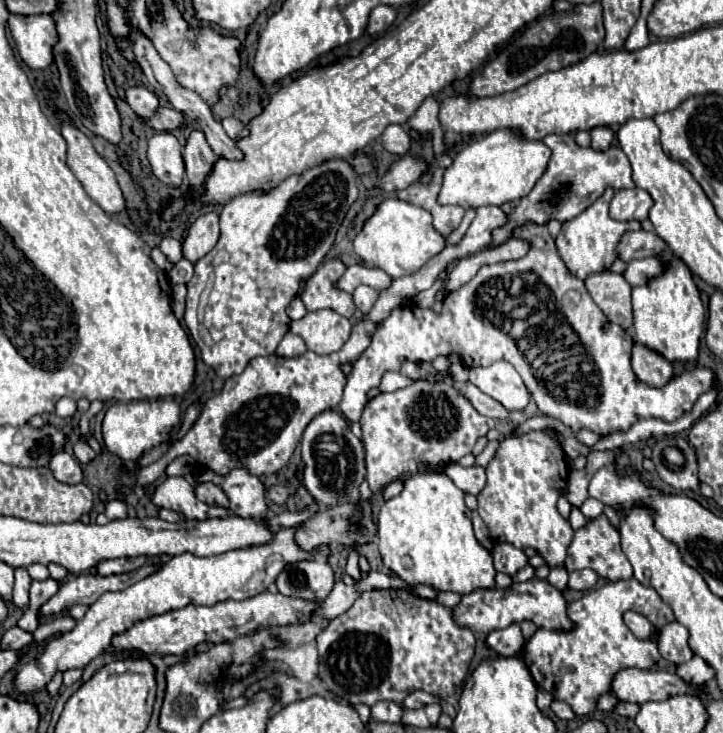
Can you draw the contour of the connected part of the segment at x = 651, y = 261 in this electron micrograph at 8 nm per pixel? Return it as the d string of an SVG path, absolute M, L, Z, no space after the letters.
M647 257L647 259L637 259L637 261L629 261L627 269L623 273L623 277L627 279L627 283L631 287L635 285L645 285L651 277L657 277L661 273L663 265L659 259L655 257Z

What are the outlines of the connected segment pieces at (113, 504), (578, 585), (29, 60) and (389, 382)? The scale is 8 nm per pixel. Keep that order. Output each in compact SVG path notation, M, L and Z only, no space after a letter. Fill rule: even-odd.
M113 499L113 501L109 501L105 505L105 515L111 521L113 519L125 519L127 517L127 507L125 507L125 503L121 499Z
M581 569L581 571L573 571L569 573L569 589L575 591L587 591L591 587L595 587L597 583L597 573L593 569Z
M11 15L9 29L21 59L31 69L53 65L53 45L57 45L57 27L51 15Z
M387 373L379 385L379 391L381 393L393 393L397 389L403 389L403 387L409 387L411 383L415 383L415 379L409 379L401 373Z

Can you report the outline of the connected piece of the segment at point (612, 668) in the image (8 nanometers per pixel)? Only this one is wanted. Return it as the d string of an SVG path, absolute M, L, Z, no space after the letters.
M631 577L603 585L601 589L589 591L581 599L573 601L567 607L567 615L573 623L571 629L537 629L537 633L523 647L521 657L539 689L551 693L555 701L569 703L577 715L589 715L595 711L597 697L609 691L611 679L619 669L651 669L661 659L657 641L637 639L623 621L625 611L641 613L655 629L669 623L661 617L659 593L653 587L643 587Z

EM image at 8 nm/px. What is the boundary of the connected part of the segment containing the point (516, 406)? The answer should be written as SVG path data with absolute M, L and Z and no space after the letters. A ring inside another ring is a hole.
M497 361L489 367L473 367L469 379L507 411L523 411L531 399L521 375L507 361Z

